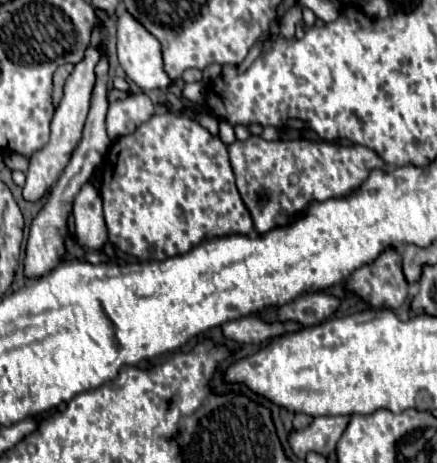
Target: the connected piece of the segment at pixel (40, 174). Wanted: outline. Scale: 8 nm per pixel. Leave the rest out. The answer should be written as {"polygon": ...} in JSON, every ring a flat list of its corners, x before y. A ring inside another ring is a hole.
{"polygon":[[93,29,93,41,89,47,89,53,85,55,85,61,77,63,73,73,69,75,67,83,65,83,65,95,61,99,61,105,57,107,53,121,51,121,51,139,49,143,35,151,31,155,31,163,29,163,29,171,27,171,27,183,23,187,23,199,25,201,39,201,41,197,45,197,45,193,55,185,57,177,63,173,65,165,69,163,69,157,73,153,73,149,77,147,77,141,81,141,81,129,85,125,85,117,89,111,89,97,93,91,93,69,97,63,97,57,101,57,101,53,97,53,97,45,101,43,101,37,105,37,103,29]]}

